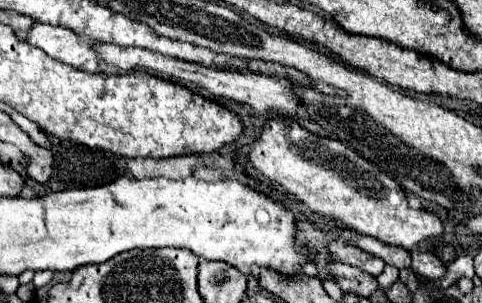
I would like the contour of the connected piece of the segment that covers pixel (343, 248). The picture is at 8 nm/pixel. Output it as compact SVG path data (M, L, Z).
M333 240L329 244L329 252L337 262L343 262L343 264L361 268L361 270L365 270L365 272L369 272L373 276L379 276L379 258L369 254L369 252L363 252L357 246L345 244L343 240Z

